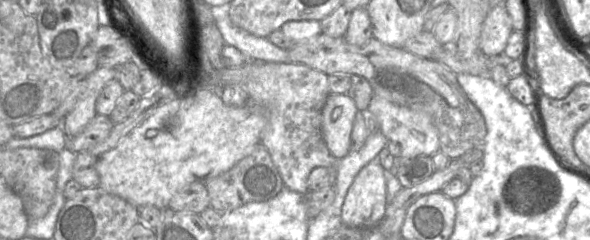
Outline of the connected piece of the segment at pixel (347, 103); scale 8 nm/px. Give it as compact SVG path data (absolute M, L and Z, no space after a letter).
M329 94L322 110L322 133L326 145L337 159L349 153L350 138L358 112L354 100L346 94Z

